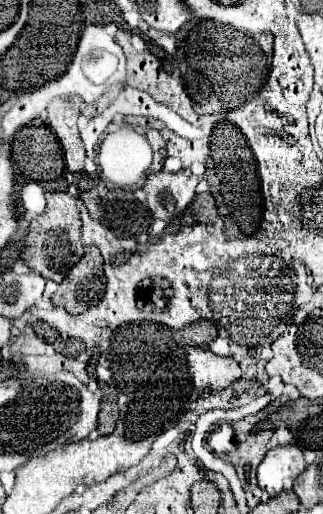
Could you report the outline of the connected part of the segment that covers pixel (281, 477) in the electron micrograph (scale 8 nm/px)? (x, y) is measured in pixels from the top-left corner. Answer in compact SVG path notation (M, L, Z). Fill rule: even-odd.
M296 444L272 448L258 466L258 486L272 498L278 496L288 482L294 482L306 468L302 450Z

